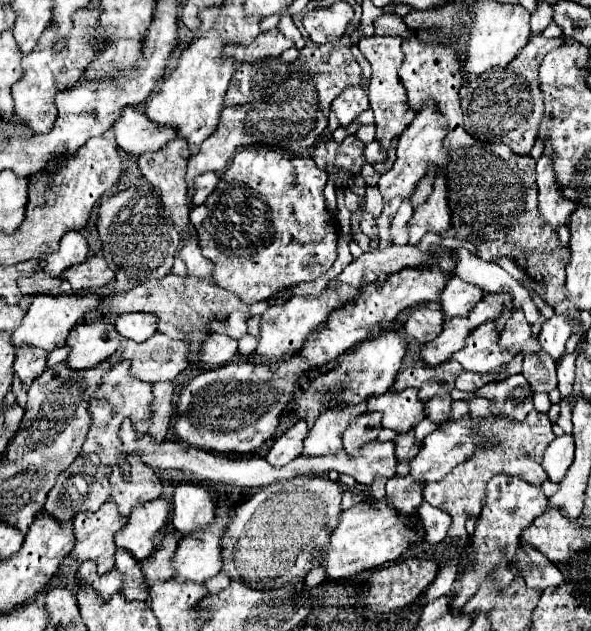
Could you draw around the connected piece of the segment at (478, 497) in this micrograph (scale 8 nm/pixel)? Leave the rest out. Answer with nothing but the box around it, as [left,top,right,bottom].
[424,399,554,535]

